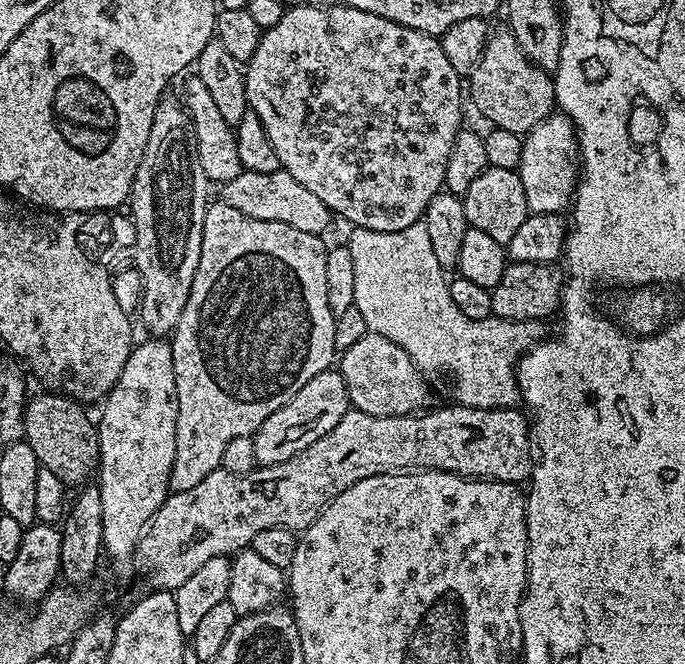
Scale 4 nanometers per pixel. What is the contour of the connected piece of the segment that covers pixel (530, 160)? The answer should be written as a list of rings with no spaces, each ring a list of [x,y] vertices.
[[[556,110],[541,124],[534,126],[523,137],[522,162],[519,174],[522,190],[526,190],[526,206],[529,213],[560,214],[573,201],[578,183],[578,145],[576,126],[563,112]]]

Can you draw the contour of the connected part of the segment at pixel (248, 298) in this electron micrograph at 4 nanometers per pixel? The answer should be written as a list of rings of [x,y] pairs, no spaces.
[[[223,202],[209,203],[204,215],[204,229],[202,230],[202,254],[198,258],[198,270],[194,270],[194,282],[190,286],[190,298],[186,298],[186,306],[182,310],[182,318],[178,318],[176,329],[170,334],[172,345],[172,357],[174,358],[174,382],[178,394],[178,422],[176,423],[176,453],[174,454],[174,466],[170,470],[169,489],[172,492],[190,490],[206,478],[213,470],[220,467],[222,454],[226,451],[226,442],[239,436],[255,436],[256,432],[314,374],[322,374],[333,367],[337,359],[338,351],[335,348],[334,332],[336,316],[330,310],[330,302],[326,302],[326,254],[329,245],[323,244],[323,239],[314,234],[306,234],[306,230],[294,230],[294,226],[286,226],[286,222],[270,222],[250,218],[242,214],[242,210],[234,210],[234,206]]]

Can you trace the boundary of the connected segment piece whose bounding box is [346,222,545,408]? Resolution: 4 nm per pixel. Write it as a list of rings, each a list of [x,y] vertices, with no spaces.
[[[423,222],[414,226],[406,226],[406,230],[394,230],[393,232],[352,228],[349,233],[346,247],[350,250],[350,258],[354,258],[354,305],[362,312],[368,331],[376,332],[382,338],[390,338],[390,342],[402,346],[402,350],[406,350],[406,354],[410,354],[410,358],[419,366],[425,377],[449,376],[452,379],[452,392],[456,395],[453,397],[458,398],[459,403],[471,408],[513,407],[520,400],[520,388],[516,384],[515,367],[520,357],[545,335],[543,328],[545,325],[534,320],[503,320],[494,315],[487,316],[484,320],[466,318],[466,314],[462,314],[462,310],[458,310],[458,306],[454,306],[454,302],[450,298],[445,269],[438,266],[438,258],[434,255],[434,246],[430,246],[430,234],[426,234],[426,226]]]

